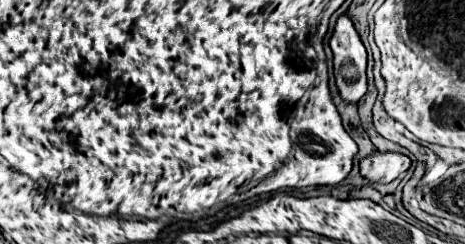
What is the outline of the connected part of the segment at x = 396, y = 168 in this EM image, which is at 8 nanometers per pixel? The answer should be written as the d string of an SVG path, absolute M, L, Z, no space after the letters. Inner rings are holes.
M375 152L373 156L363 158L359 164L361 164L363 178L367 178L369 182L387 184L387 182L393 182L395 178L399 178L403 172L407 172L407 168L411 166L411 160L405 154Z

